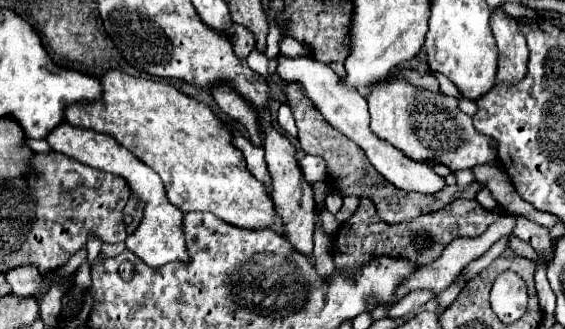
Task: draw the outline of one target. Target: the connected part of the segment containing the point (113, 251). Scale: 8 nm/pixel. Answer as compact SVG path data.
M104 243L102 245L101 251L99 256L106 259L106 258L113 258L118 256L121 252L126 249L125 243L117 243L117 244L107 244Z

